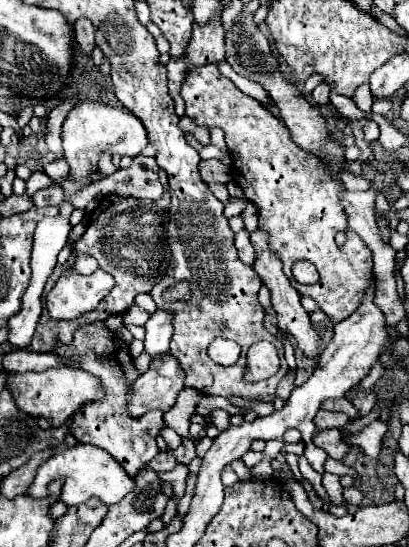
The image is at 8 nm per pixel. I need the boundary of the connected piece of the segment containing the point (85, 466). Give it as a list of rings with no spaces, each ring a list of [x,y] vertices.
[[[77,444],[75,448],[65,448],[61,452],[57,452],[55,456],[51,456],[49,460],[45,460],[37,472],[35,472],[35,480],[29,484],[27,488],[27,496],[31,498],[45,498],[49,494],[49,484],[53,480],[61,480],[63,488],[61,488],[61,502],[67,506],[75,506],[81,502],[87,502],[89,498],[97,496],[103,504],[111,506],[115,502],[119,502],[127,492],[131,492],[131,488],[135,486],[133,478],[127,476],[127,472],[117,464],[117,460],[113,460],[113,456],[109,456],[109,452],[97,448],[97,446],[85,446],[85,444]]]

